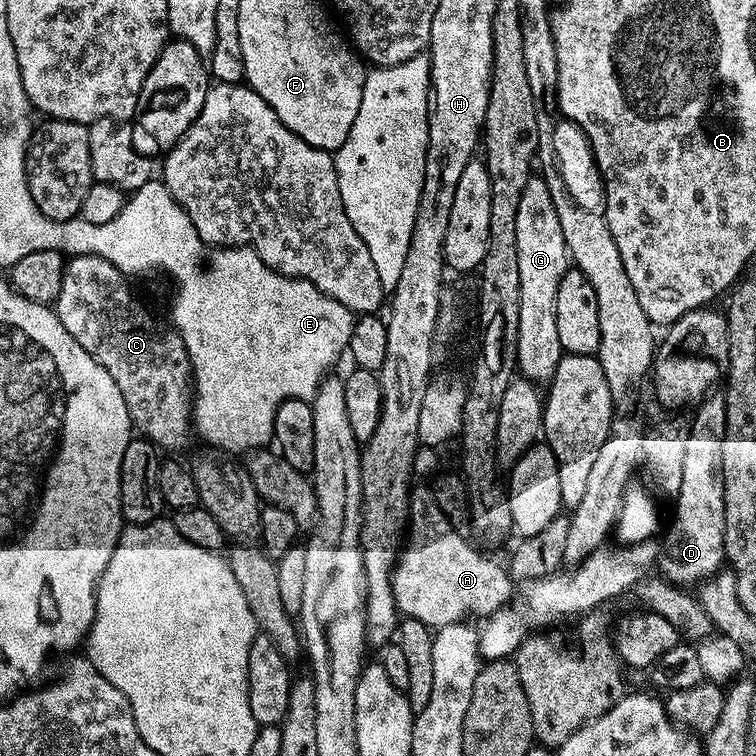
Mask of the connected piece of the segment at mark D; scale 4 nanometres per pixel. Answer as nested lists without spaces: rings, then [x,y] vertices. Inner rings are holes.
[[[723,393],[708,394],[694,412],[689,423],[682,483],[674,497],[674,516],[657,559],[659,573],[671,584],[683,588],[699,585],[715,575],[726,556],[723,446],[727,430]]]

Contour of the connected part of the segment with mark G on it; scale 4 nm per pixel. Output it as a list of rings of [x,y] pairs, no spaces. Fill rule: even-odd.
[[[539,174],[528,177],[526,190],[518,202],[518,354],[519,375],[533,382],[551,381],[558,362],[565,355],[558,342],[556,298],[558,282],[570,267],[568,247],[558,226],[557,197],[552,196],[548,184]]]

